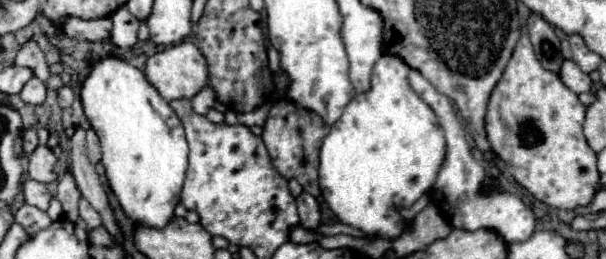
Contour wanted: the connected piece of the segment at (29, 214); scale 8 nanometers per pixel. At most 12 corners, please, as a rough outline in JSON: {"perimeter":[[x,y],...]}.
{"perimeter":[[22,205],[16,211],[16,223],[36,235],[50,227],[48,213]]}

